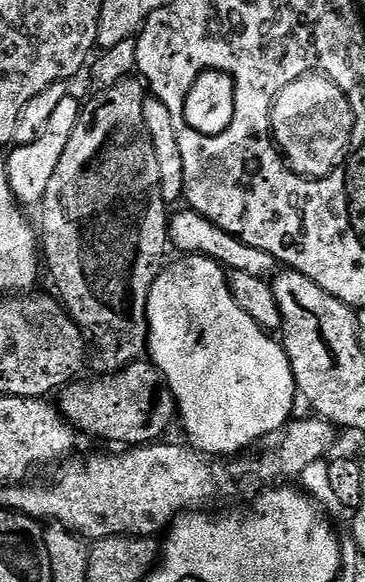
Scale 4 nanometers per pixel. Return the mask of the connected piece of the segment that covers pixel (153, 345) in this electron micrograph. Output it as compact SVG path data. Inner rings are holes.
M195 254L176 259L180 260L165 263L157 271L156 281L148 291L146 352L149 357L152 355L151 363L168 385L178 420L184 423L188 435L187 443L209 457L232 458L259 445L264 437L293 419L292 407L298 401L296 379L283 343L257 326L232 297L224 265L209 256Z

